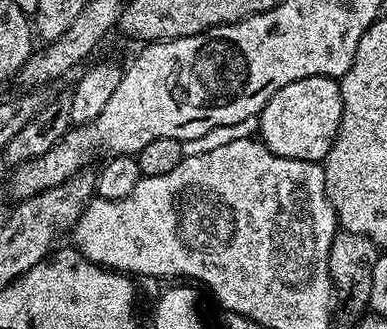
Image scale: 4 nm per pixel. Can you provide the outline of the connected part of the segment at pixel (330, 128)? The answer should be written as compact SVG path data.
M310 76L289 86L281 86L257 117L258 139L281 158L297 158L322 162L329 154L341 126L341 90L339 80L329 76Z

